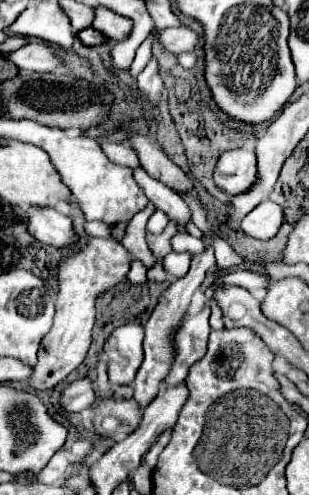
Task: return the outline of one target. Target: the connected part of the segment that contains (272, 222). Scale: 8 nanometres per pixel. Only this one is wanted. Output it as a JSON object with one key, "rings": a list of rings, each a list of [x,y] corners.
{"rings":[[[265,200],[257,208],[253,208],[239,224],[239,228],[257,240],[269,240],[273,238],[283,222],[283,210],[279,204]]]}

